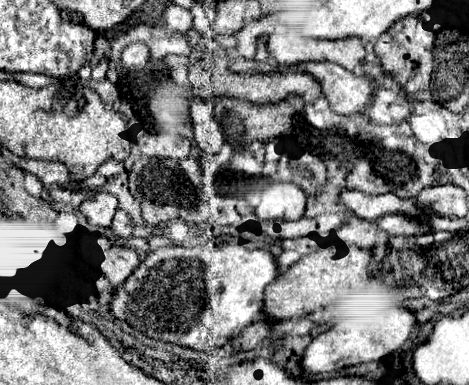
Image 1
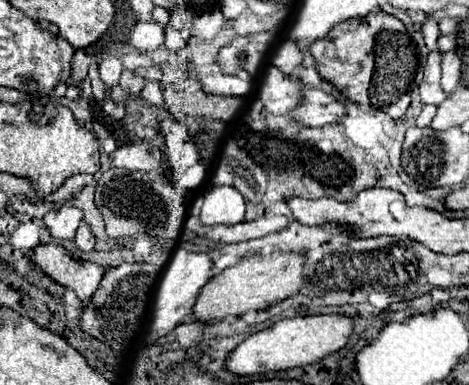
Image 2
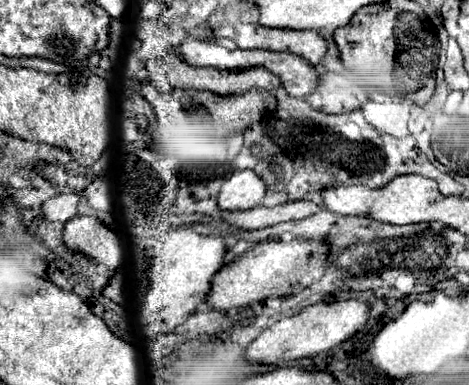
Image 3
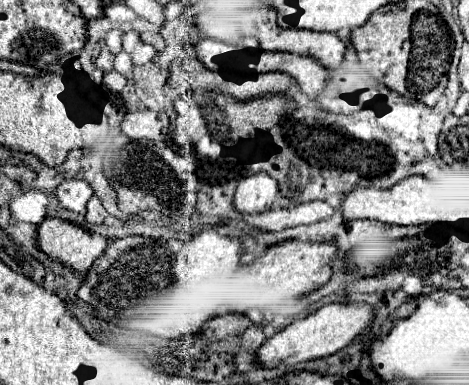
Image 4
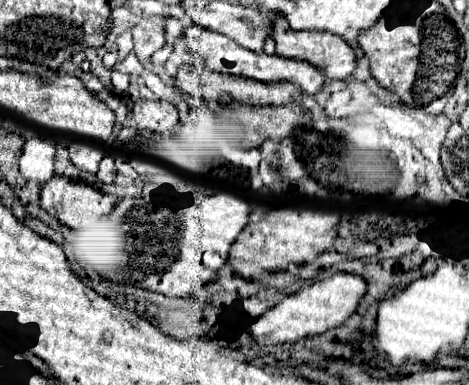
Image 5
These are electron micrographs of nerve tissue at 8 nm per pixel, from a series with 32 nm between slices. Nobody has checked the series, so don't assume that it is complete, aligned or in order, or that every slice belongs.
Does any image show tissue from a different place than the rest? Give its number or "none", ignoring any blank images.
none

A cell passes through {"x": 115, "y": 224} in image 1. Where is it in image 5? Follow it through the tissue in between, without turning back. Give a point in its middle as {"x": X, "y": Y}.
{"x": 107, "y": 173}

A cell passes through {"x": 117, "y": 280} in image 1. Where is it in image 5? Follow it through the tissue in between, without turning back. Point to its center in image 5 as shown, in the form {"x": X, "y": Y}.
{"x": 81, "y": 208}

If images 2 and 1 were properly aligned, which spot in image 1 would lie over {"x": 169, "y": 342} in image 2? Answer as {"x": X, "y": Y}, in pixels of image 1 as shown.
{"x": 239, "y": 344}

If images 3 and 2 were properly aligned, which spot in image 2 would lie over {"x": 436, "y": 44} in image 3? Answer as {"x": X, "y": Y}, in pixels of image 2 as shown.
{"x": 415, "y": 60}

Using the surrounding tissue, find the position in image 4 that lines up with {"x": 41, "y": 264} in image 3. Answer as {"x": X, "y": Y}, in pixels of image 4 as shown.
{"x": 23, "y": 264}

